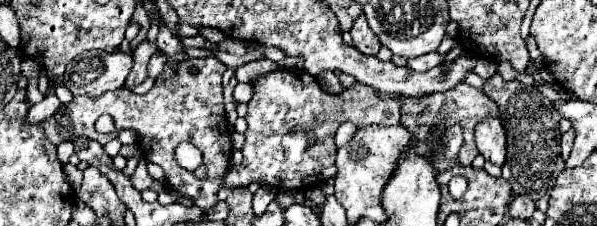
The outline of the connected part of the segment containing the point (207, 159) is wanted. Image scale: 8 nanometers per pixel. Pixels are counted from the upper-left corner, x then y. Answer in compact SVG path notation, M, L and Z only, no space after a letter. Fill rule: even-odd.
M187 57L181 63L167 59L163 73L155 79L153 89L145 95L135 95L131 91L119 89L119 91L109 91L103 97L75 97L67 105L67 111L71 113L69 117L73 131L77 135L95 139L101 145L115 139L121 129L137 131L139 137L137 147L141 149L141 155L147 161L157 163L165 169L167 187L179 191L181 195L189 195L197 207L203 209L213 207L217 203L217 191L221 189L221 177L225 175L231 157L231 133L225 115L223 85L221 85L221 77L225 69L227 67L217 57L205 57L205 59ZM189 67L199 67L199 73L197 75L189 73ZM101 115L113 117L115 121L113 133L103 135L95 131L95 121ZM181 141L191 141L195 147L203 151L203 163L209 171L207 179L201 181L191 171L185 171L177 165L175 147Z

